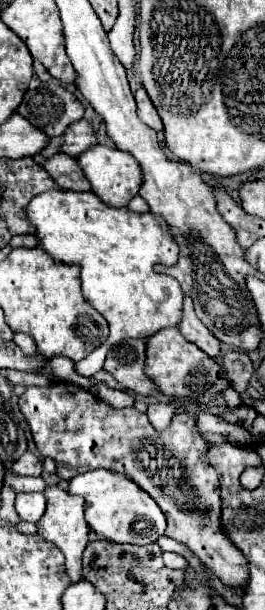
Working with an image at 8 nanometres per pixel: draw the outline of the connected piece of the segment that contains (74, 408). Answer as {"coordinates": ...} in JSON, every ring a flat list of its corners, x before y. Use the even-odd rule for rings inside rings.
{"coordinates":[[52,381,50,385,36,387,30,385,18,399,18,407,30,425,32,439,36,443,36,449,42,457,50,457,58,465,58,477,68,481,76,473,84,473,88,469,110,469,114,473,122,473,124,477,130,477,136,485,140,485,152,499,158,503,162,513,166,515,168,527,166,535,178,543,182,543,186,549,190,549,218,579,222,579,230,587,242,587,244,577,248,577,248,561,244,561,244,555,224,537,220,529,220,475,204,461,204,453,208,449,208,441,196,433,194,429,194,417,186,413,176,413,168,429,162,433,156,431,150,423,146,413,136,411,134,407,128,409,114,409,106,405,102,399,92,395,88,389,82,389,74,383,66,381]]}

